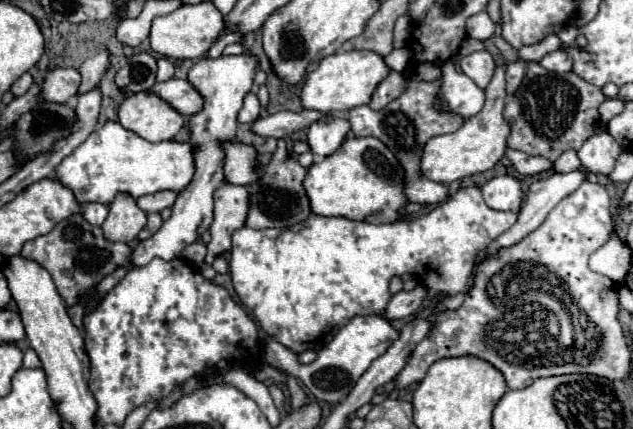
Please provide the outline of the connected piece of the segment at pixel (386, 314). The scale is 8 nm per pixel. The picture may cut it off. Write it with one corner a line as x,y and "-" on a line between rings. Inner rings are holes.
417,286
413,292
401,290
401,292
393,294
393,298
389,300
389,304
387,304
387,308
381,312
381,316
383,316
385,320
409,318
409,316
413,316
413,314
419,310
423,298
425,298
425,288
421,288
421,286

